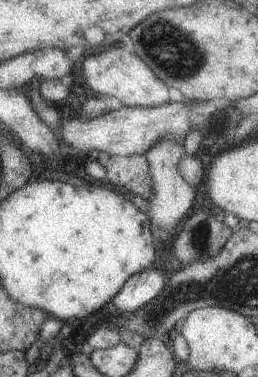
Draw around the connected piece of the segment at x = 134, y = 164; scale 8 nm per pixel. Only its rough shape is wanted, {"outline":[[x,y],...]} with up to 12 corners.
{"outline":[[95,153],[116,188],[148,200],[152,181],[144,155]]}

